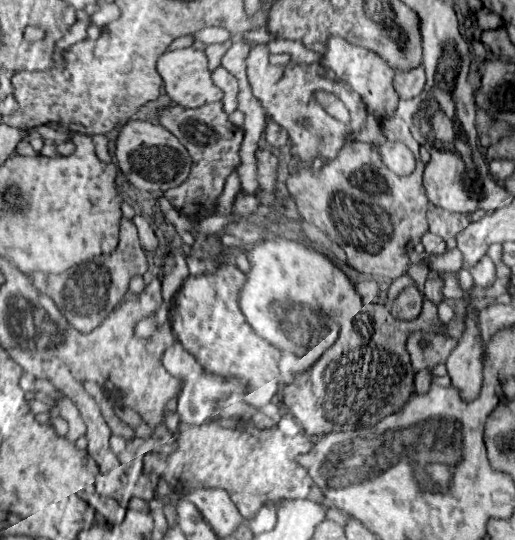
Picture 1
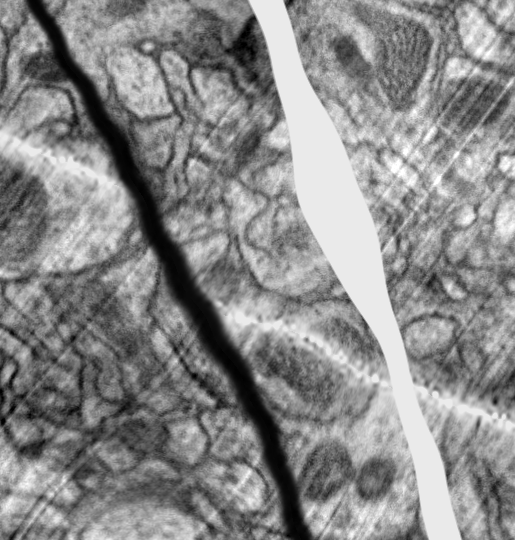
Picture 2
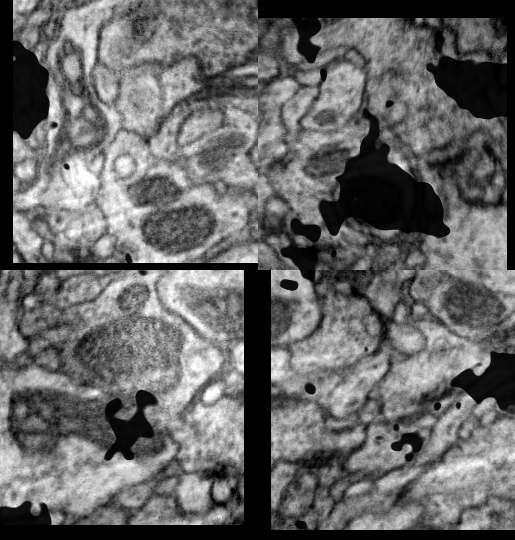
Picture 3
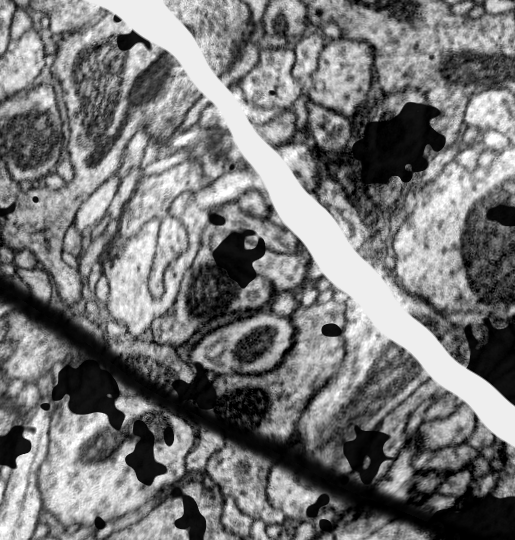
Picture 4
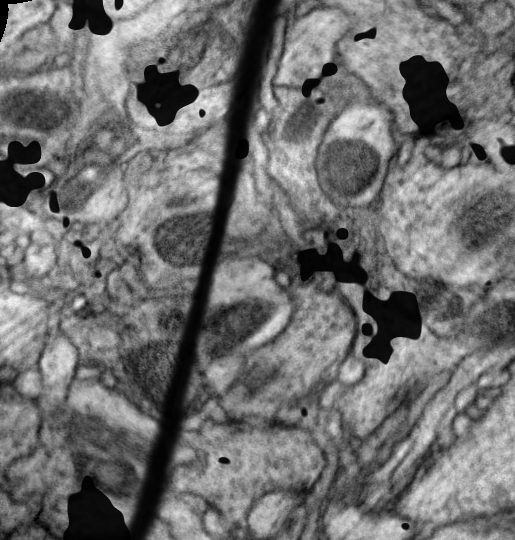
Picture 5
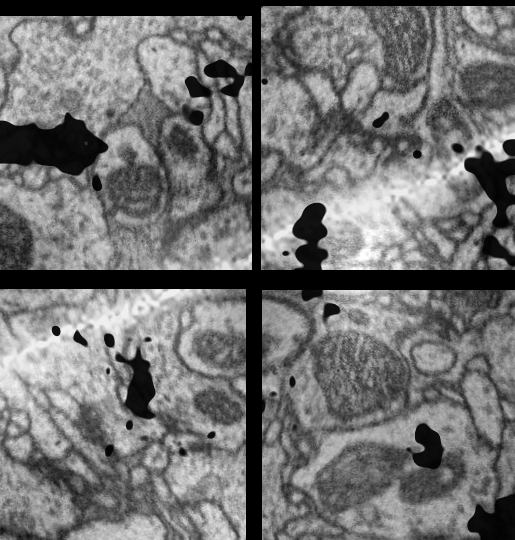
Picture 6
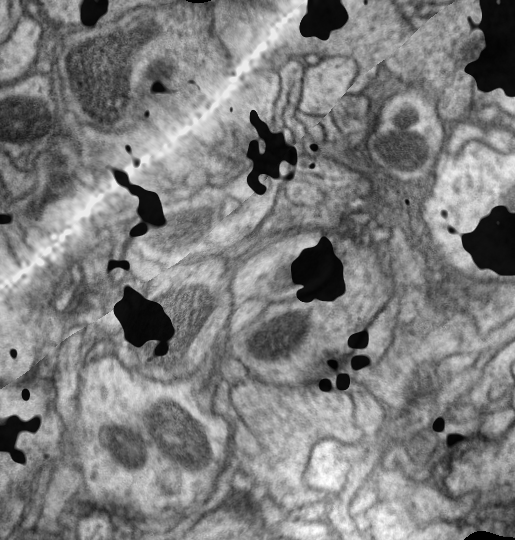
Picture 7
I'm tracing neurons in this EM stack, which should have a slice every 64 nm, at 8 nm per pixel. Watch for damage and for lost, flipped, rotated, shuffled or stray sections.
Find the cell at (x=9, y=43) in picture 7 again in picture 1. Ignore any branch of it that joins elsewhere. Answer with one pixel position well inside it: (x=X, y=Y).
(x=473, y=1)

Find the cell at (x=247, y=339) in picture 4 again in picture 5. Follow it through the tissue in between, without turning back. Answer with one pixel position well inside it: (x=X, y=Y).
(x=230, y=307)

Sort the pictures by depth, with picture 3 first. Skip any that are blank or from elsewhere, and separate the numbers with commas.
3, 1, 5, 6, 7, 2, 4

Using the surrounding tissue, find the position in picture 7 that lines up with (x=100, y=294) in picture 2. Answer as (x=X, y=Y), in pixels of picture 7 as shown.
(x=440, y=292)

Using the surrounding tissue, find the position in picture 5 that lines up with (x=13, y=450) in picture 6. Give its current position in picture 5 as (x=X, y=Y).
(x=469, y=432)

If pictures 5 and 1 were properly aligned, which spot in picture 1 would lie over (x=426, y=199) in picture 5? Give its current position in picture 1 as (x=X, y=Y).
(x=75, y=184)

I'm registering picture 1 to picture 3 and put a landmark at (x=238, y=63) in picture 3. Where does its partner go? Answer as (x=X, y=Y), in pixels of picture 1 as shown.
(x=293, y=37)

